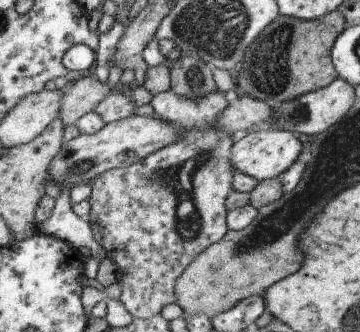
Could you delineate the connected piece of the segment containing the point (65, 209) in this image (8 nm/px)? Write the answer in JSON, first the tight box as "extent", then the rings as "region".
{"extent":[39,186,109,264],"region":[[[64,186],[61,188],[62,194],[60,198],[56,198],[56,204],[52,216],[39,224],[39,230],[44,235],[54,235],[65,241],[69,241],[76,248],[87,248],[90,252],[90,257],[95,258],[100,264],[103,259],[109,258],[107,250],[98,244],[92,236],[90,223],[86,217],[76,215],[70,205],[70,188]]]}

